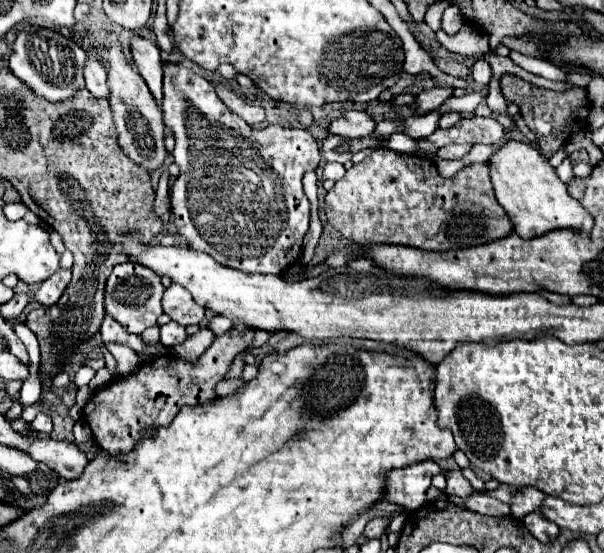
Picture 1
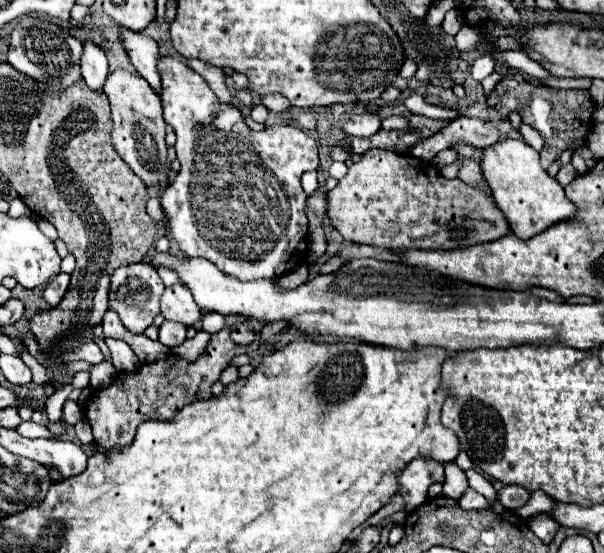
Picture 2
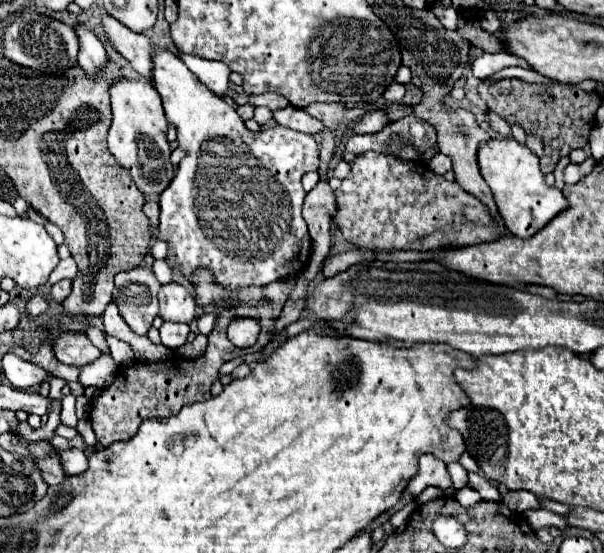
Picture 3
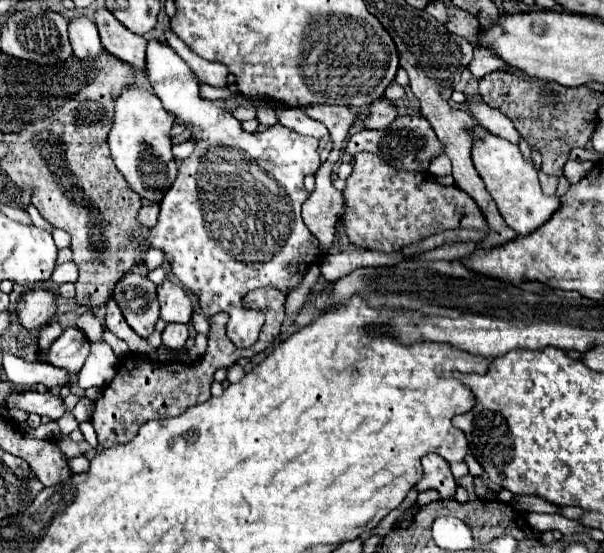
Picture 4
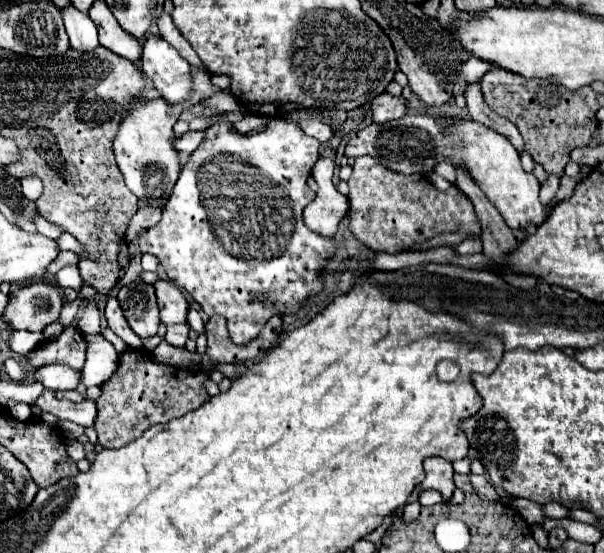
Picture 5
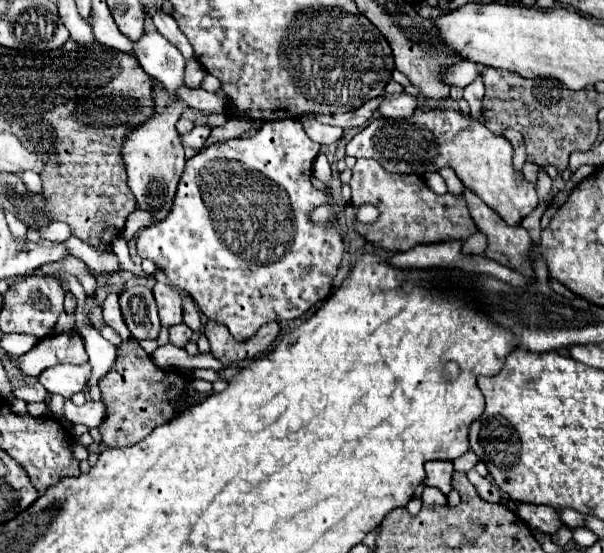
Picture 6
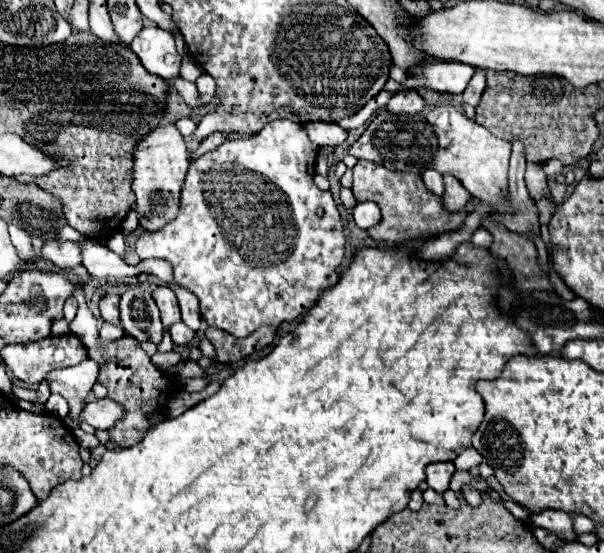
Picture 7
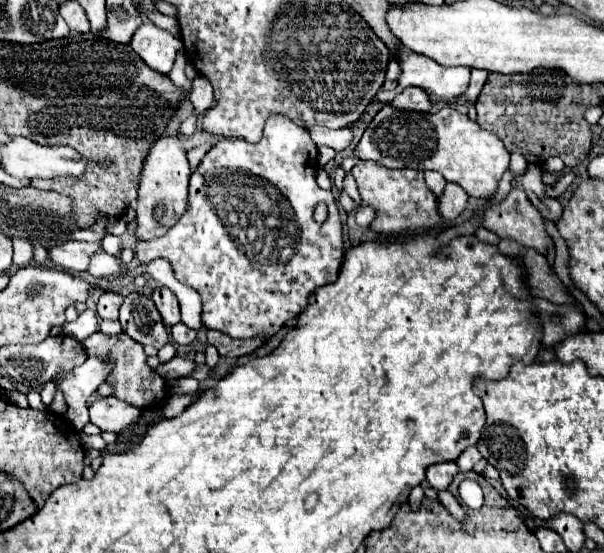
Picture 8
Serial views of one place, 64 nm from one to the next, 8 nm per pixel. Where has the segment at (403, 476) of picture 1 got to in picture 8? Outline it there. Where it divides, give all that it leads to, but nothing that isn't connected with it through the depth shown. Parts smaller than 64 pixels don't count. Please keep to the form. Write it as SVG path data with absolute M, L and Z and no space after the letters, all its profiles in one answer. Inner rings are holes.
M442 462L442 464L432 464L426 468L426 480L430 482L430 486L436 492L442 492L448 488L448 484L452 482L454 474L458 472L456 462Z

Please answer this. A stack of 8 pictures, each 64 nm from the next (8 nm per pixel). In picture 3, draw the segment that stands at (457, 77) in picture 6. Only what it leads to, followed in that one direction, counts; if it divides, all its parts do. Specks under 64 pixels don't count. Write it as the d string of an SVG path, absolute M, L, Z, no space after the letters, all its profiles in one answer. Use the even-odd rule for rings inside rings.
M482 52L474 62L472 62L472 68L474 68L474 76L478 80L484 80L488 76L492 76L494 72L506 68L506 66L516 66L516 56L512 52L496 52L496 54L488 54L488 52Z

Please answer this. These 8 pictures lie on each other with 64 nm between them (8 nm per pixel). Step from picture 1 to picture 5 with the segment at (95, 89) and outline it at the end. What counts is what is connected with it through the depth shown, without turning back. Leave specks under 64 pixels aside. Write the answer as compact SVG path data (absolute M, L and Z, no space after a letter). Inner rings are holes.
M68 6L64 8L62 18L70 36L70 46L76 48L76 52L92 52L96 50L96 46L100 46L96 24L90 20L88 14L82 14L74 6Z

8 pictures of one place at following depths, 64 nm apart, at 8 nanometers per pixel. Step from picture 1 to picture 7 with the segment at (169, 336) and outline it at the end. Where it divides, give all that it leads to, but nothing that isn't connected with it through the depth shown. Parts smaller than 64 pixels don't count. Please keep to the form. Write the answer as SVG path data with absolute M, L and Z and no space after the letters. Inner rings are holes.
M184 322L170 326L170 334L172 334L172 340L176 346L186 346L194 338L194 330L190 330Z

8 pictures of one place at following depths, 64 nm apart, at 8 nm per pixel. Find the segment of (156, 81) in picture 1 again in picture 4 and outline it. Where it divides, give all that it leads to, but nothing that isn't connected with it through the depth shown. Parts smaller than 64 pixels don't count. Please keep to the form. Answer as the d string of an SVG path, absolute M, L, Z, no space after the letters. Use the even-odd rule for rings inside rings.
M100 6L94 14L94 22L100 30L102 46L114 54L116 58L128 62L132 68L144 70L146 68L146 44L144 36L138 36L126 30L104 6Z

